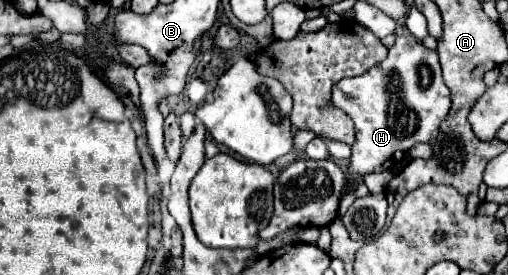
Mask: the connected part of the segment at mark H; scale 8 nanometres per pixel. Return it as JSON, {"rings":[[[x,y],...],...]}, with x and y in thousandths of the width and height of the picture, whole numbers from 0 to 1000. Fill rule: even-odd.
{"rings":[[[799,124],[780,138],[752,233],[713,276],[665,298],[654,320],[654,371],[697,436],[701,516],[685,625],[713,640],[764,618],[815,524],[846,516],[886,400],[886,335],[870,291],[862,196]]]}

